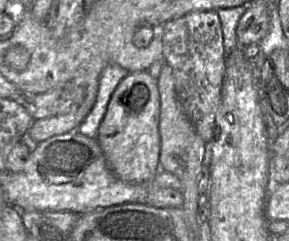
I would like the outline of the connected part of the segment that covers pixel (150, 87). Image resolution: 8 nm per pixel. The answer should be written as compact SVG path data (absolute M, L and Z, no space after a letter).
M126 70L110 97L96 137L109 168L122 181L144 183L160 170L159 113L157 78L146 70Z

